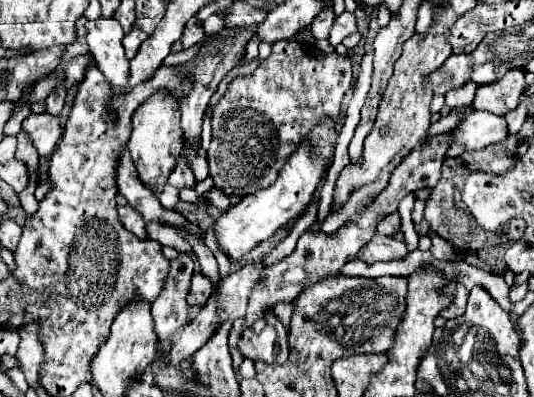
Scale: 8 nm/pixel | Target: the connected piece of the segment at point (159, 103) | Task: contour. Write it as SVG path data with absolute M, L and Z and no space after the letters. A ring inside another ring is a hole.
M161 92L155 98L149 98L147 102L143 102L143 106L139 106L131 118L133 122L133 132L129 138L129 152L131 158L135 162L135 168L139 172L139 178L143 184L147 186L165 186L169 174L175 170L179 158L185 158L185 162L189 164L193 176L197 182L205 180L209 176L209 168L207 168L207 150L201 146L201 142L187 142L183 138L183 130L181 130L181 110L179 110L179 102L175 96L171 96L169 92Z

